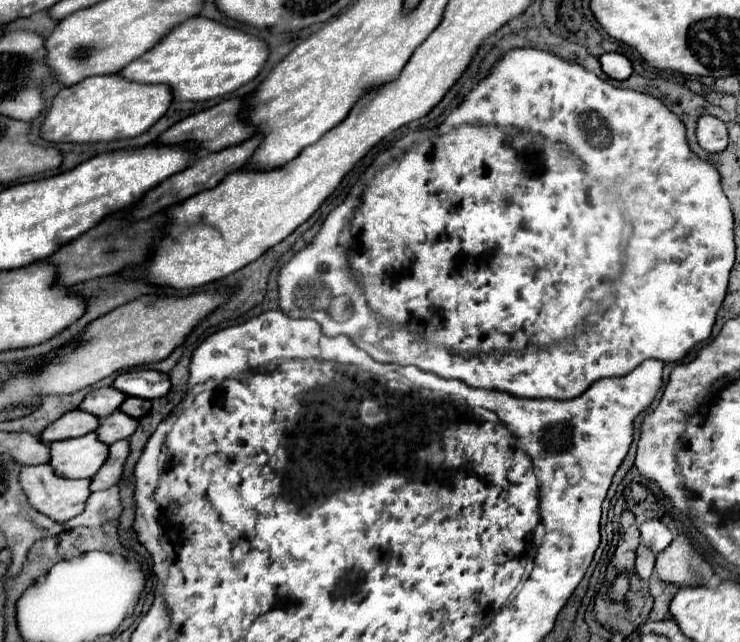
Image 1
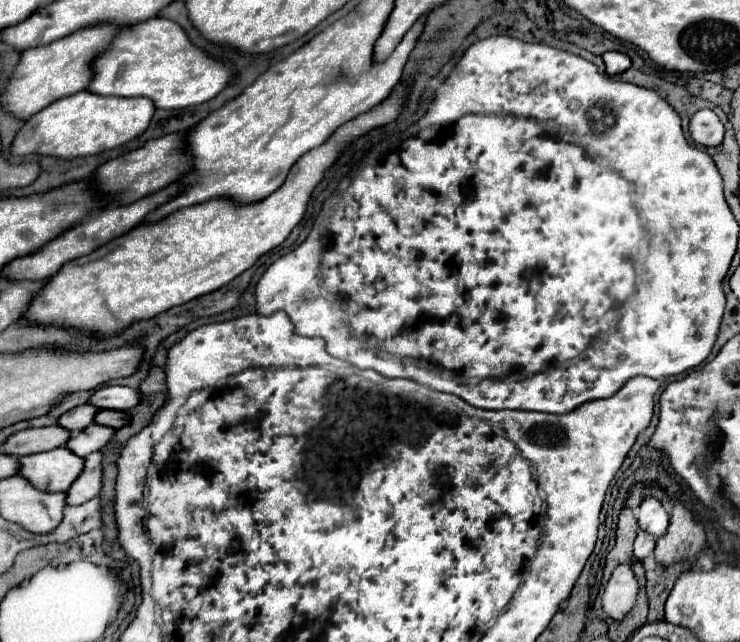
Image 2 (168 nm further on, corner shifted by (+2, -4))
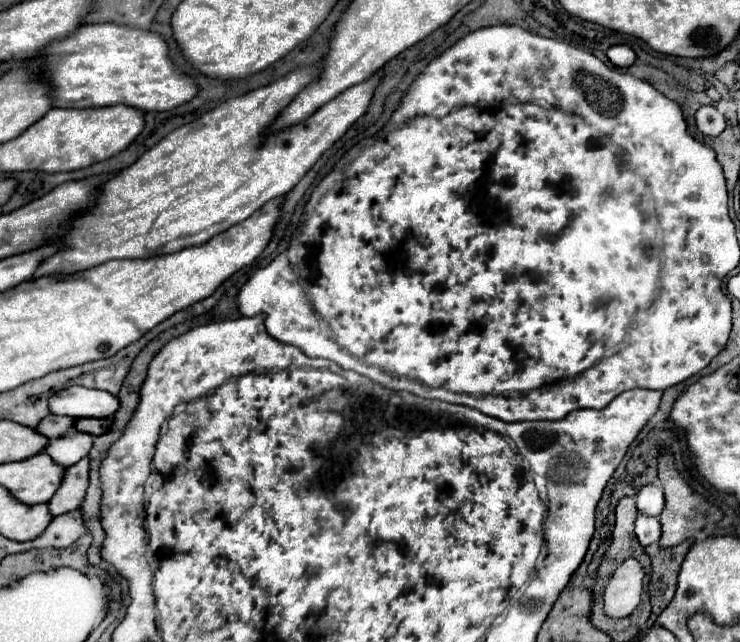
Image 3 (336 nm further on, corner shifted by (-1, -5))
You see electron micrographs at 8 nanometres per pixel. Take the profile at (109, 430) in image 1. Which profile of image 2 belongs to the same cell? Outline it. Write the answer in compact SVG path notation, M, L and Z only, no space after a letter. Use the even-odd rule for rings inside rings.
M92 423L86 429L70 435L70 439L66 441L64 447L74 451L74 455L78 455L78 457L86 457L94 451L100 451L110 441L112 433L114 431L110 431L108 427L98 427L96 423Z

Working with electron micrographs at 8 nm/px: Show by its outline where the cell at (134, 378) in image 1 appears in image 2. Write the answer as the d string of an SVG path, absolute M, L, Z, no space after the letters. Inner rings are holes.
M102 387L94 391L88 403L96 409L114 409L114 411L128 411L138 403L138 395L130 387Z

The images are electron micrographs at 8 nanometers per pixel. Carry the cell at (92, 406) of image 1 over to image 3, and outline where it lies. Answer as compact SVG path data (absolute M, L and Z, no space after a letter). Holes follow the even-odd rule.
M49 414L47 418L41 420L41 424L37 426L37 432L41 432L47 438L57 438L63 436L65 432L69 432L73 428L77 420L69 420L67 416L57 416L57 414Z

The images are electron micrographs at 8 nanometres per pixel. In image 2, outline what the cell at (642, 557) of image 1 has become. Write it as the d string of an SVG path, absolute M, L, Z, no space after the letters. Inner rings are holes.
M640 529L636 535L636 541L634 541L634 557L642 561L644 557L648 557L654 551L654 545L656 545L656 537L652 533Z

